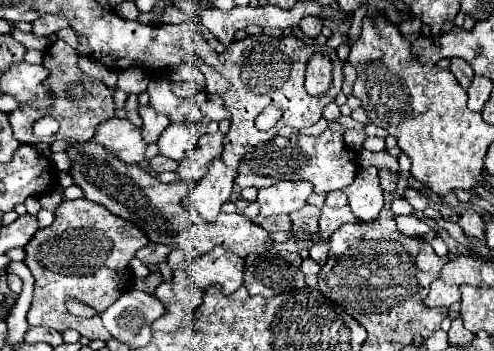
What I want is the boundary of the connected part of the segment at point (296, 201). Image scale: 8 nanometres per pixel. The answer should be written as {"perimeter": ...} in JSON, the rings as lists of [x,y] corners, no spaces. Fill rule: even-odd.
{"perimeter":[[[281,180],[273,186],[259,188],[257,202],[261,204],[261,216],[271,214],[291,214],[307,204],[309,194],[313,192],[313,184],[309,182],[291,182]]]}

